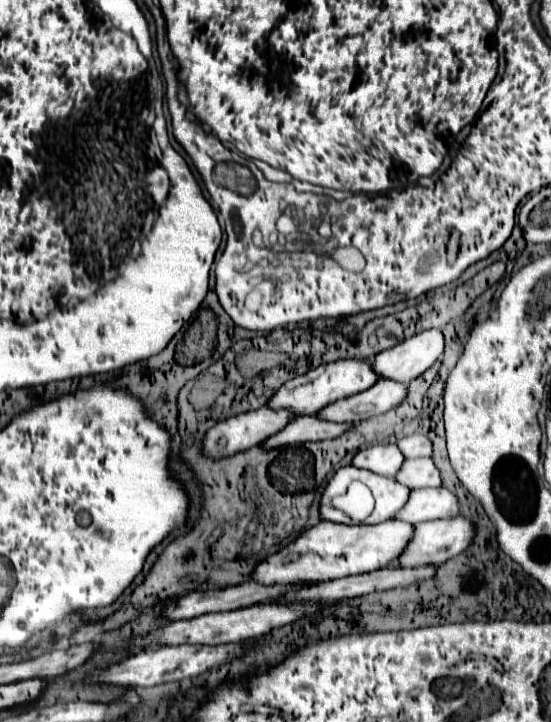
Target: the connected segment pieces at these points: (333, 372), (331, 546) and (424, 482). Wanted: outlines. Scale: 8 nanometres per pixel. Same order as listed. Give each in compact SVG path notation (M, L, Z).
M359 357L339 359L335 363L319 365L319 367L311 369L311 371L307 371L305 375L299 375L295 379L287 381L271 397L269 407L273 407L273 409L279 409L279 407L293 409L297 413L297 417L301 417L301 415L313 415L313 413L321 411L323 407L335 403L337 399L343 399L343 397L349 397L349 395L355 395L355 393L365 391L367 387L375 385L379 379L381 379L381 375L373 369L371 361L365 361L365 359L359 359Z
M387 519L377 525L345 525L333 521L321 521L305 531L281 553L267 557L253 573L257 583L319 583L341 579L347 575L375 571L393 563L409 545L415 527L401 519Z
M419 457L419 459L407 459L399 473L395 475L399 483L405 483L407 487L439 487L441 475L435 467L431 457Z

